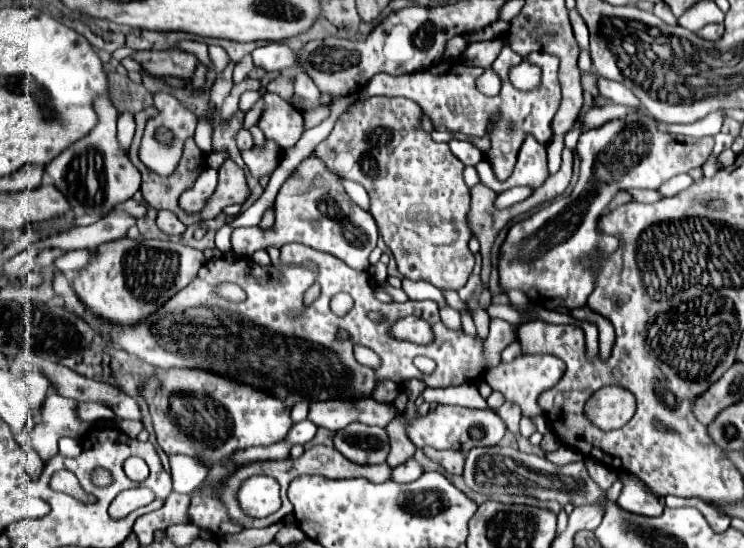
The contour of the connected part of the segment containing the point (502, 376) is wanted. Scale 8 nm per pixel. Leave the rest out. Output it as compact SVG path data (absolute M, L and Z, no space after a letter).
M521 355L511 363L501 363L499 367L485 371L485 379L493 391L501 391L507 401L517 403L523 415L533 417L543 413L541 407L537 405L537 397L545 389L551 389L563 377L563 371L565 371L565 363L553 355Z

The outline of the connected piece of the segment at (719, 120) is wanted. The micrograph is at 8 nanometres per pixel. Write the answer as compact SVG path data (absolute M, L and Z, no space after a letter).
M715 111L703 119L699 119L693 125L669 125L669 123L661 123L661 129L665 131L673 131L673 133L685 133L691 137L705 137L705 135L717 135L721 131L725 119L725 111Z

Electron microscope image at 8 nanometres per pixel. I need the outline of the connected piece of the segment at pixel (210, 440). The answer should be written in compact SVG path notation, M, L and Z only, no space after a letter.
M157 369L145 379L139 389L141 397L149 405L149 413L153 419L153 429L157 435L157 443L165 453L185 453L205 461L221 461L231 455L235 449L253 447L269 447L281 443L289 429L293 427L293 419L289 417L291 409L277 401L277 397L269 397L269 393L261 393L261 389L253 389L251 385L241 385L237 381L229 381L229 377L217 377L217 373L205 373L205 369Z

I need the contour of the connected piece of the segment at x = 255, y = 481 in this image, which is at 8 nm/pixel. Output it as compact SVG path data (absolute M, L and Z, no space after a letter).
M255 475L249 481L243 481L237 493L239 507L249 517L267 517L281 507L279 485L271 477Z

